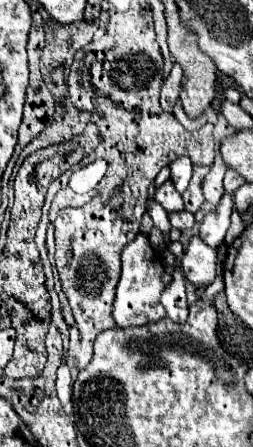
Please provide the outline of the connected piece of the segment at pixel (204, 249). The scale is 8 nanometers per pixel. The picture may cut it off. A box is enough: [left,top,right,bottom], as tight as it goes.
[182,237,216,287]

